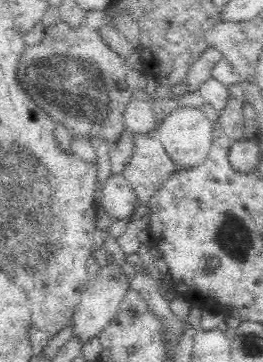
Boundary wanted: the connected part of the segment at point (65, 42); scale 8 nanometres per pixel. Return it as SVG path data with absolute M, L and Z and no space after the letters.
M60 19L56 24L54 29L47 29L44 33L44 36L39 44L35 46L27 46L20 58L20 64L18 66L18 78L20 78L20 83L22 87L26 89L26 93L30 95L46 111L51 119L55 123L60 123L65 126L67 132L72 133L72 137L75 134L85 136L88 139L88 136L97 136L98 138L104 138L112 142L110 148L114 146L118 138L122 136L122 132L125 130L125 120L124 112L125 108L128 106L130 100L132 100L132 92L129 90L129 85L127 84L129 72L129 66L126 63L126 60L118 55L116 52L113 52L108 44L102 39L99 30L94 30L94 28L88 28L84 22L80 23L78 28L73 28L71 24L66 23L64 19Z

